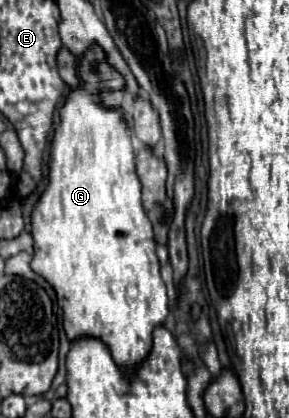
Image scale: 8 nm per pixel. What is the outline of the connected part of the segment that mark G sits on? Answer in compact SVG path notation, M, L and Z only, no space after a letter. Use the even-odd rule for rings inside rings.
M93 47L81 57L79 73L85 87L71 91L61 107L61 125L51 143L49 185L31 215L31 235L35 241L31 269L53 285L57 303L63 309L67 339L101 339L109 347L109 353L123 375L133 377L153 347L155 327L163 325L167 319L167 287L159 273L153 227L141 205L141 183L135 175L131 129L121 119L123 77L103 61L103 51L99 47ZM91 63L99 65L97 73L89 69Z

